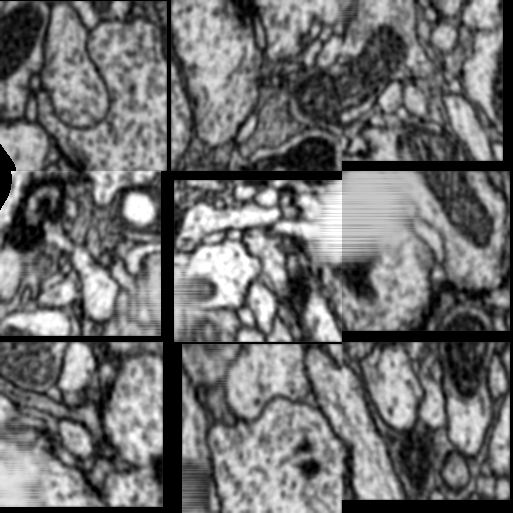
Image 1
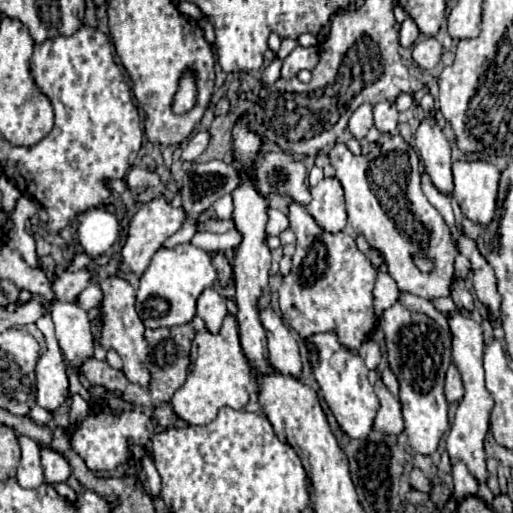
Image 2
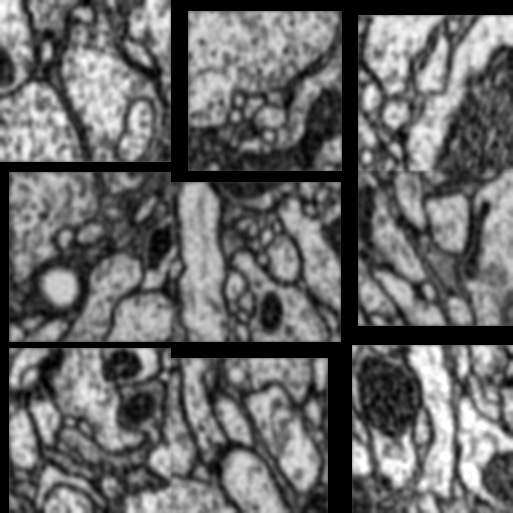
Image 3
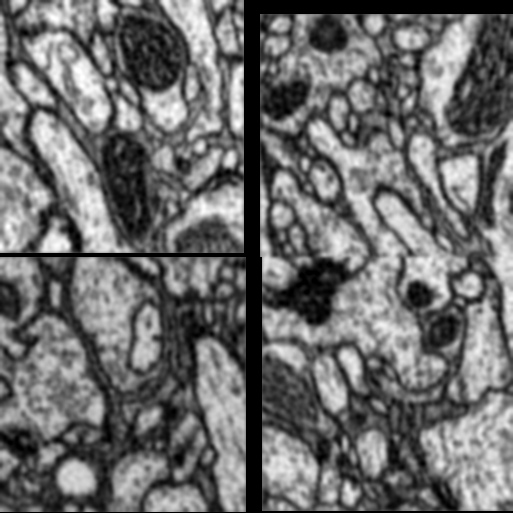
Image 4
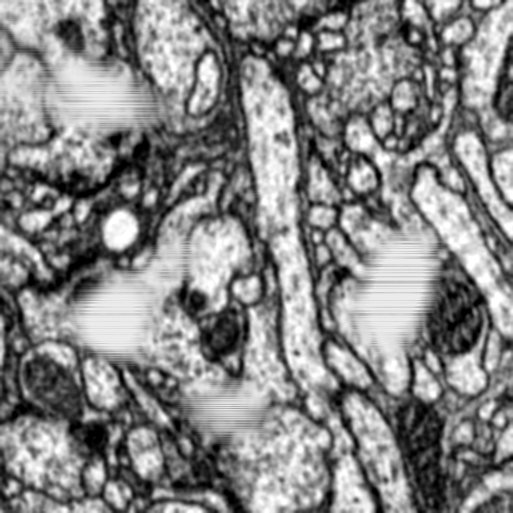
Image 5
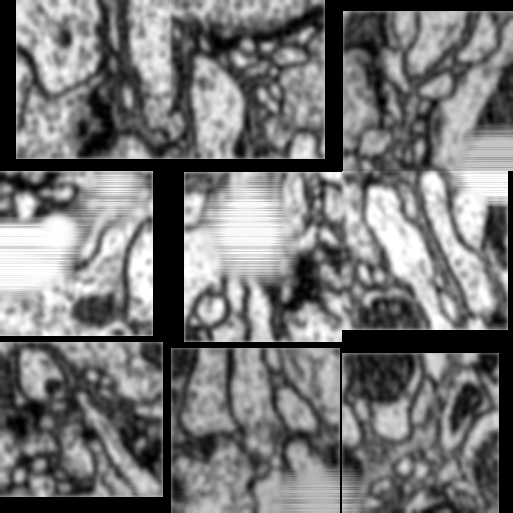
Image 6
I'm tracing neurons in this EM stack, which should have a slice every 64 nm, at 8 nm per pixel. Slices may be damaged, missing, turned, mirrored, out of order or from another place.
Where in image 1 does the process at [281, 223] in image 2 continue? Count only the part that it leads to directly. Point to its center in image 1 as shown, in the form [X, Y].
[309, 207]

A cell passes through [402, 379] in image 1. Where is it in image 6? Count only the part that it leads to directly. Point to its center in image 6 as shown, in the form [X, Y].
[312, 360]

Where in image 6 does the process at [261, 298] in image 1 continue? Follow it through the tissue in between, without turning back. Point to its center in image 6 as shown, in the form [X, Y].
[211, 310]

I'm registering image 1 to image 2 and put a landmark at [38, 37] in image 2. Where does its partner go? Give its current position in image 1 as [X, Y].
[90, 26]

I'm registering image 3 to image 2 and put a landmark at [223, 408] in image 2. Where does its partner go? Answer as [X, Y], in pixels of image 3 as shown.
[171, 475]

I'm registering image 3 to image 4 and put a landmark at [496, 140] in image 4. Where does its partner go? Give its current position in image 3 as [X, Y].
[486, 185]

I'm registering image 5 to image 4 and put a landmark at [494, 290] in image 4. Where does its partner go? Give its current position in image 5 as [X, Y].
[273, 300]

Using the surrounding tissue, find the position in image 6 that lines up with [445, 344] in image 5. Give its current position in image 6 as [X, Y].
[376, 395]

